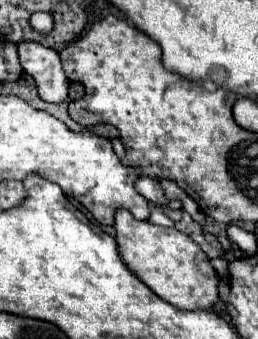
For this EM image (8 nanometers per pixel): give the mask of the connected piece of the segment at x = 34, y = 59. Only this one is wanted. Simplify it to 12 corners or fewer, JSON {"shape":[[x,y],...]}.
{"shape":[[18,45],[24,71],[40,99],[64,103],[70,81],[54,49]]}

